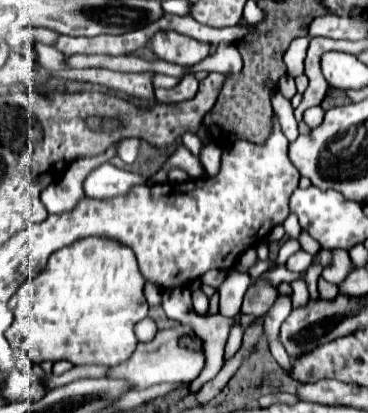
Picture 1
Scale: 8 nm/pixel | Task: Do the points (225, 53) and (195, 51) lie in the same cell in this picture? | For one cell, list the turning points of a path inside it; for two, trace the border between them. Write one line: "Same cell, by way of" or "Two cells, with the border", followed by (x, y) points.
Two cells, with the border (189, 67), (202, 62), (204, 58), (207, 58), (212, 53), (214, 48)

